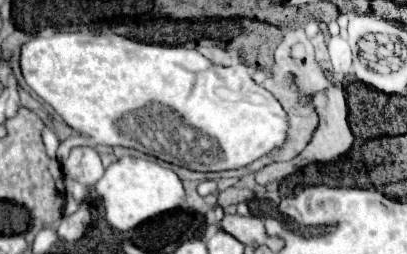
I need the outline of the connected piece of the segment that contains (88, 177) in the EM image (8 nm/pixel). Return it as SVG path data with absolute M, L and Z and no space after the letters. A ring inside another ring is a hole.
M77 146L69 152L69 158L65 160L65 168L69 170L69 176L83 186L93 186L101 180L105 168L101 164L99 152L91 146Z

